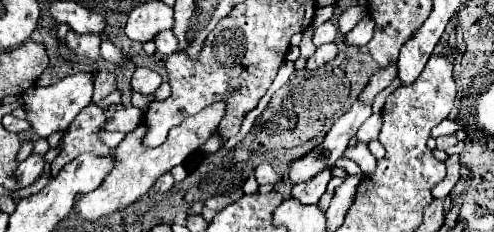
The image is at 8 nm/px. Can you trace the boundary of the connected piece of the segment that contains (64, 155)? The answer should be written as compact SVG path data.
M90 103L84 107L74 123L68 127L64 137L58 143L58 155L52 161L50 175L56 177L58 171L72 159L76 159L80 153L94 153L100 157L110 157L112 149L100 141L100 133L104 131L106 113L102 107Z

